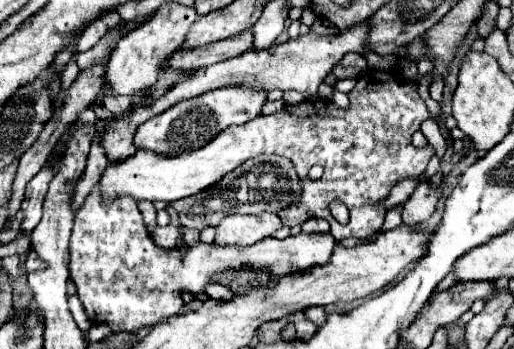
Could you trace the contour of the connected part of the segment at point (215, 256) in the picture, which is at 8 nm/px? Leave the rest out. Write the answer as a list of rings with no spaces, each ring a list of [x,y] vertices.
[[[94,187],[74,219],[68,271],[94,325],[104,323],[112,333],[136,333],[142,327],[154,327],[182,313],[182,291],[204,293],[204,287],[212,283],[212,275],[250,269],[258,275],[266,273],[270,281],[276,281],[284,275],[328,263],[334,245],[336,239],[330,233],[300,233],[286,239],[266,237],[252,247],[220,247],[218,243],[198,241],[192,247],[164,249],[154,243],[132,197],[106,203],[98,187]]]

